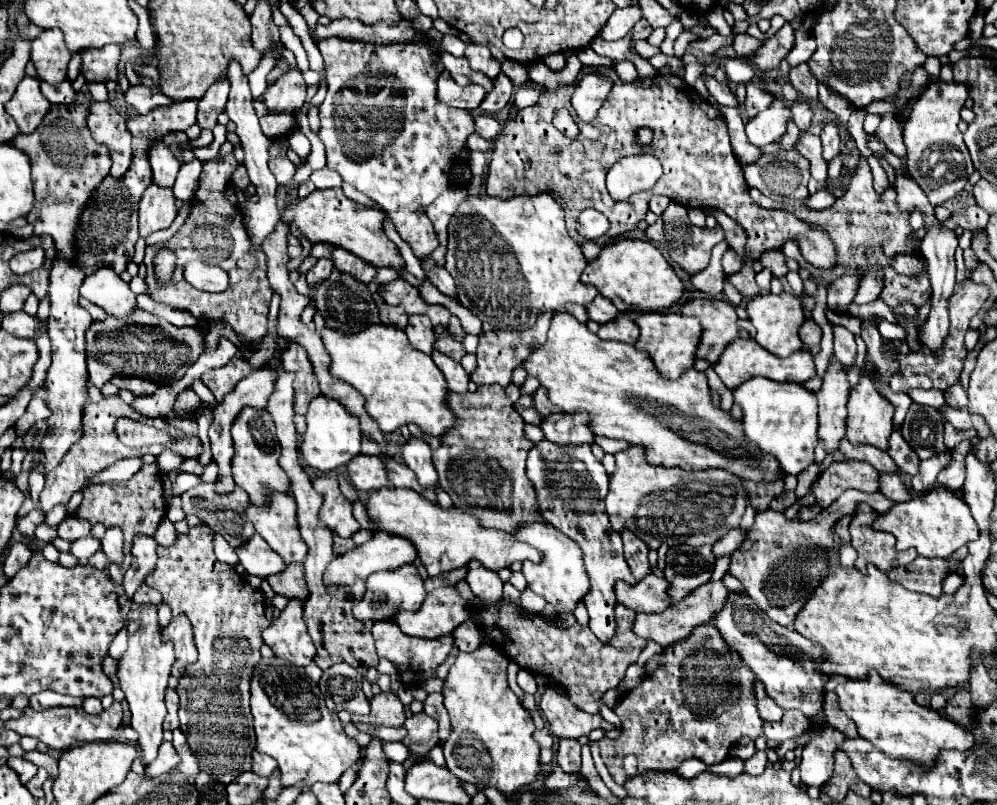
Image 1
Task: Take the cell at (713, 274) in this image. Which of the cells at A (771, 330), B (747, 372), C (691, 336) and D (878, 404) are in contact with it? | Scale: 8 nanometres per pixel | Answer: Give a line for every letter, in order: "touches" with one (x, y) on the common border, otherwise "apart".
A: apart
B: apart
C: apart
D: apart

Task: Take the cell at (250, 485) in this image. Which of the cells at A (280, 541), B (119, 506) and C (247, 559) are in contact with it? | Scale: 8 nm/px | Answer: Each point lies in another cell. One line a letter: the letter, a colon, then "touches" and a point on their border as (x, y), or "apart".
A: touches (270, 499)
B: apart
C: apart

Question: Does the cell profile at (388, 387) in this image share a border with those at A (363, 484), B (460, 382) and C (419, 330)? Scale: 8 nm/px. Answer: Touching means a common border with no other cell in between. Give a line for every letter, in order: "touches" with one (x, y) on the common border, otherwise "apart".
A: apart
B: touches (441, 372)
C: touches (413, 346)

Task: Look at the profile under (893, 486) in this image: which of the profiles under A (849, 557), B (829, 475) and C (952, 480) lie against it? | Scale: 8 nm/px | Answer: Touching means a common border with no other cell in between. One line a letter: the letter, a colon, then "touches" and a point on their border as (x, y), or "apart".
A: apart
B: touches (880, 482)
C: apart

